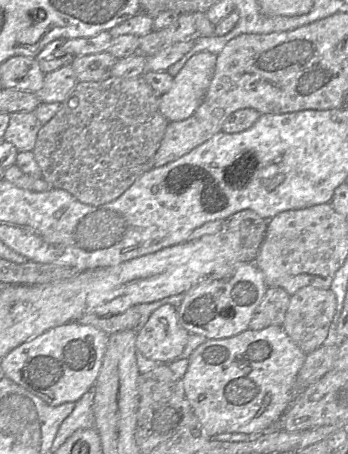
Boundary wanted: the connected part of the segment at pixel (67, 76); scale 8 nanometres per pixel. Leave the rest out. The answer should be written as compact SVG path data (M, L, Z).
M64 65L45 74L43 87L34 94L41 103L62 103L77 83L78 80L72 66Z

